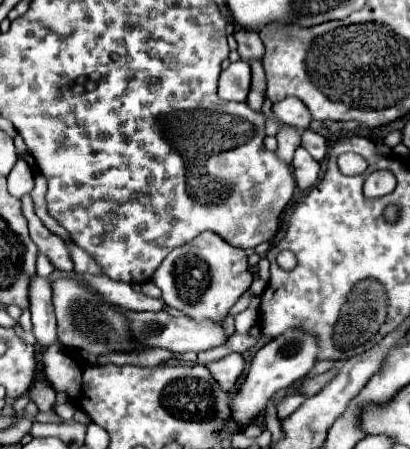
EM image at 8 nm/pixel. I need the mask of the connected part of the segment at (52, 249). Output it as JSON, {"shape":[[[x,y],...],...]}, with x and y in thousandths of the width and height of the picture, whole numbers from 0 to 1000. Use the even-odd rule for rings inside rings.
{"shape":[[[56,437],[56,477],[71,490],[71,517],[80,539],[90,543],[95,561],[110,566],[139,601],[154,606],[178,606],[178,579],[168,570],[168,548],[159,535],[149,535],[144,526],[134,526],[129,517],[120,517],[105,494],[90,486],[90,477],[80,472],[80,445],[76,437]]]}

